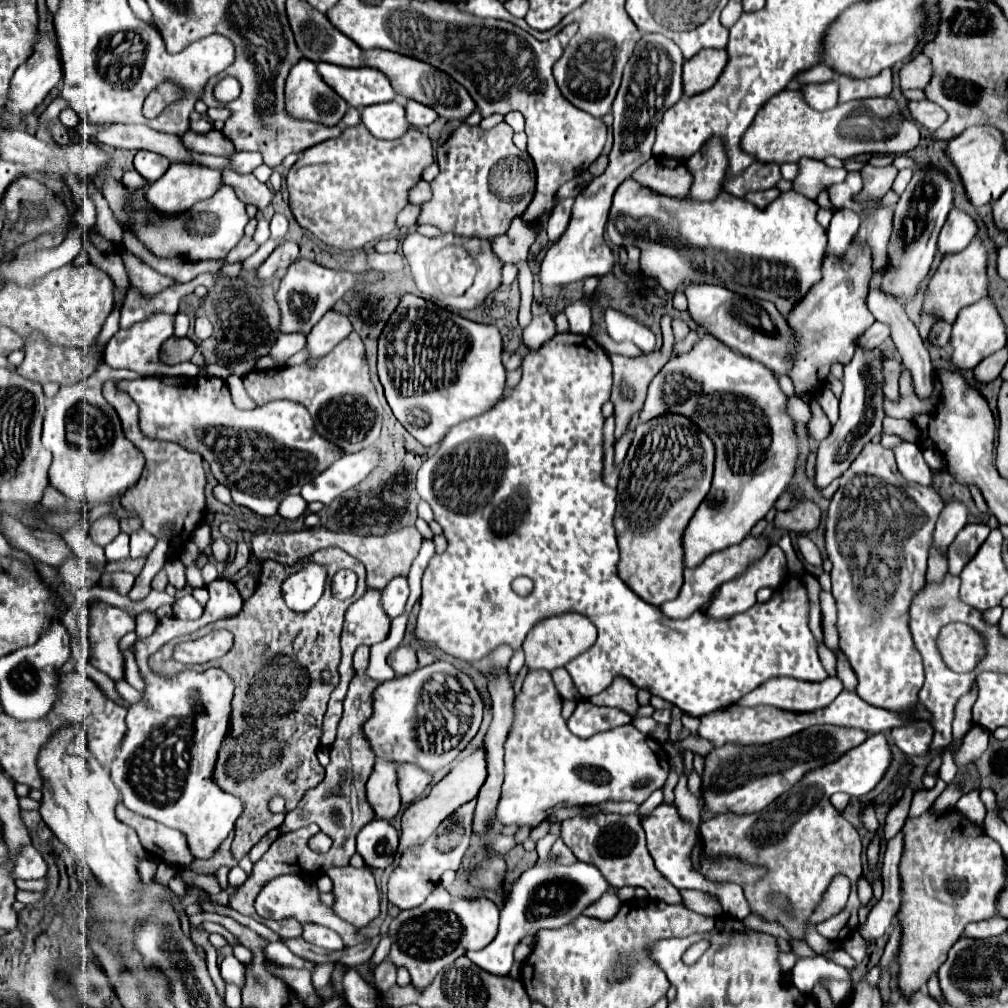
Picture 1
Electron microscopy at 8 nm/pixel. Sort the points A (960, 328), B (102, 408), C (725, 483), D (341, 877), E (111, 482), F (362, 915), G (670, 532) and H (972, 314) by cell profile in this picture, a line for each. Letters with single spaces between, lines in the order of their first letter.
A H
B E
C
D F
G

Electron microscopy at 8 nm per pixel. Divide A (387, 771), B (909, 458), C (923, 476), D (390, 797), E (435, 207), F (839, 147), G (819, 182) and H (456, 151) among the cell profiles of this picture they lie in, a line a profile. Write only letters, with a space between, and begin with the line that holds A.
A D
B C
E H
F
G

